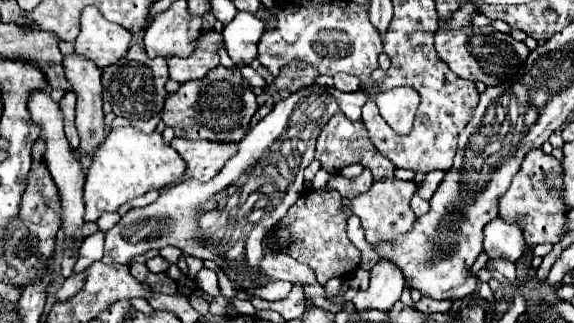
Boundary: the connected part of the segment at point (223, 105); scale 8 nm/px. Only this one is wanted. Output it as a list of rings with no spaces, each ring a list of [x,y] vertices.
[[[218,65],[204,79],[182,83],[176,93],[170,93],[162,109],[162,121],[174,129],[176,137],[182,139],[238,143],[246,135],[256,109],[256,95],[242,85],[240,65],[236,65],[232,71]]]

